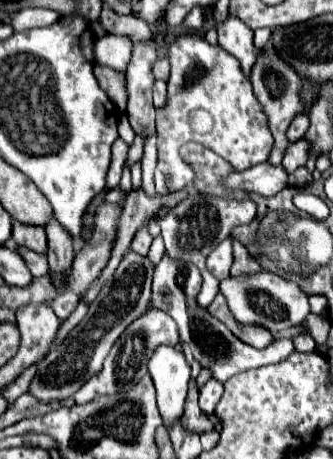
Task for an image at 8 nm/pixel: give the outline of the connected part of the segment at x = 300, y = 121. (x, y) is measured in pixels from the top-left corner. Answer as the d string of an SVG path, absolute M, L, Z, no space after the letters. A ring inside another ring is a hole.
M299 114L299 116L291 122L291 126L289 126L289 130L287 130L287 138L289 138L291 142L297 142L299 138L305 136L307 126L309 126L309 118L307 118L307 114Z

